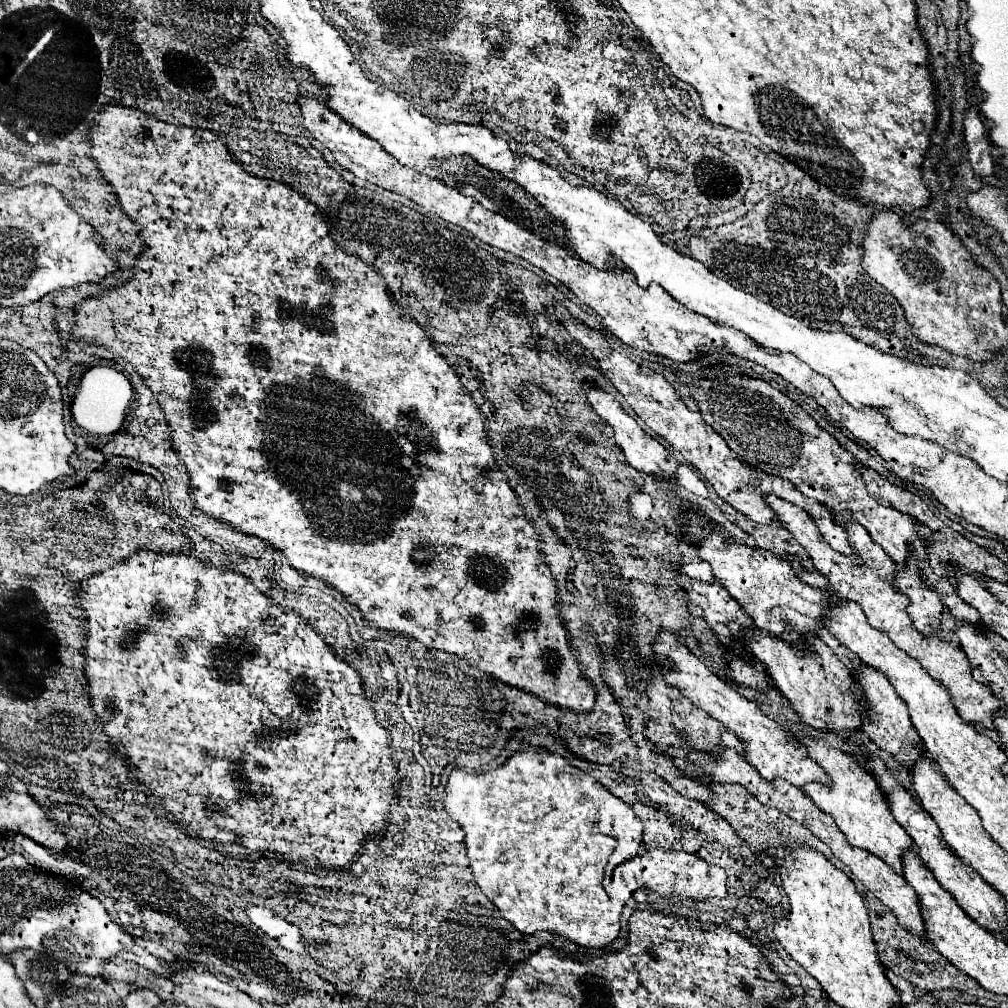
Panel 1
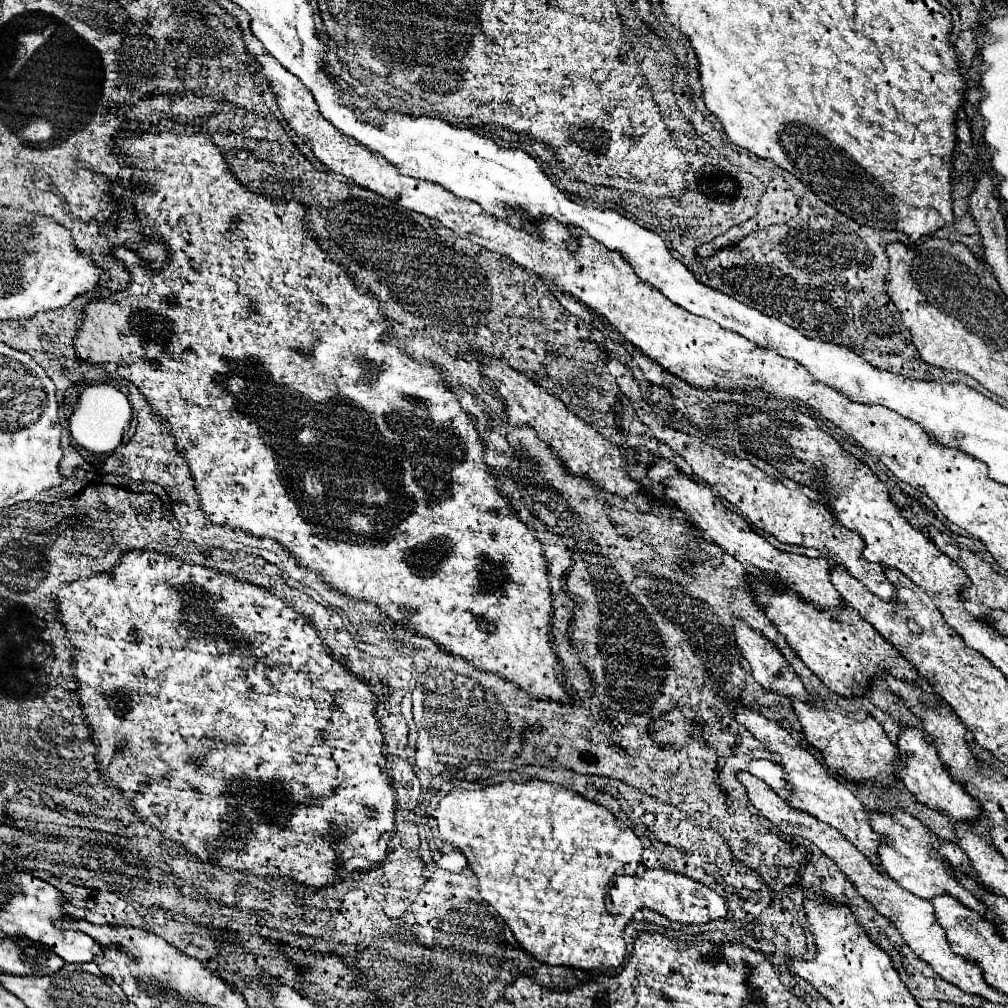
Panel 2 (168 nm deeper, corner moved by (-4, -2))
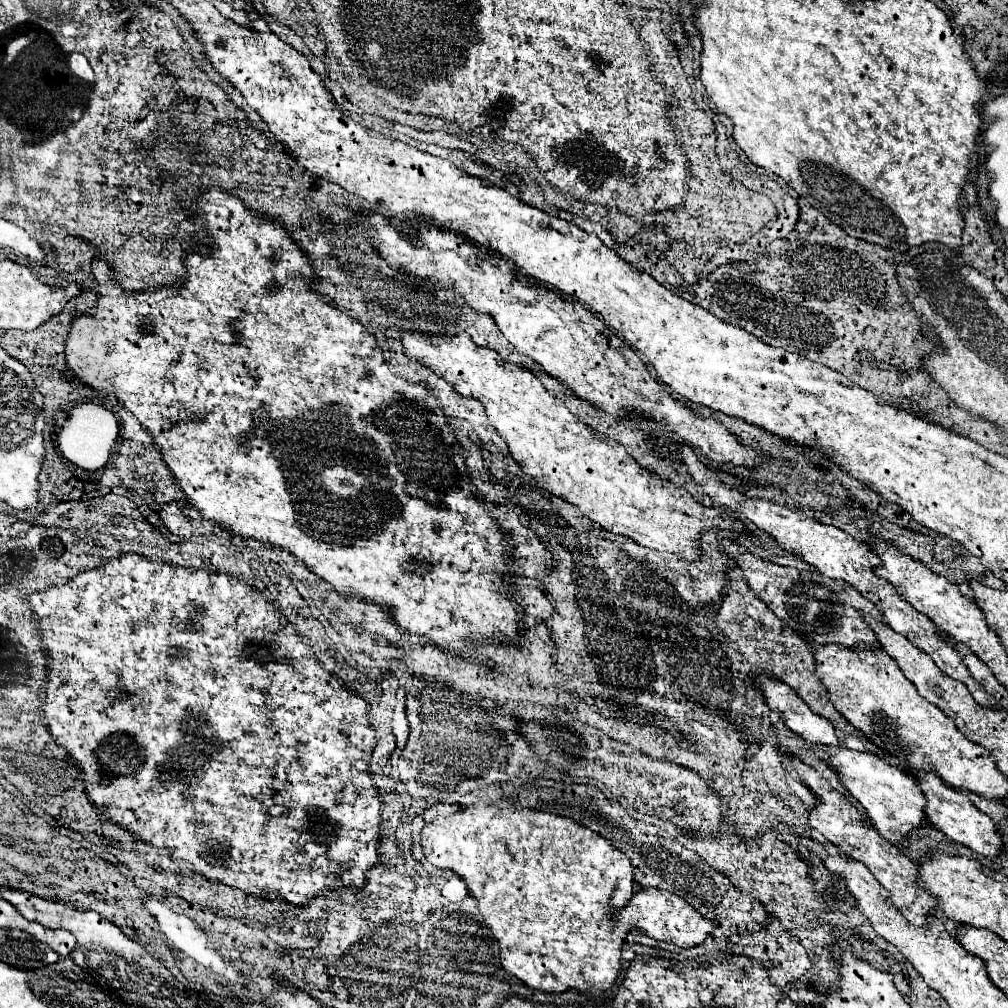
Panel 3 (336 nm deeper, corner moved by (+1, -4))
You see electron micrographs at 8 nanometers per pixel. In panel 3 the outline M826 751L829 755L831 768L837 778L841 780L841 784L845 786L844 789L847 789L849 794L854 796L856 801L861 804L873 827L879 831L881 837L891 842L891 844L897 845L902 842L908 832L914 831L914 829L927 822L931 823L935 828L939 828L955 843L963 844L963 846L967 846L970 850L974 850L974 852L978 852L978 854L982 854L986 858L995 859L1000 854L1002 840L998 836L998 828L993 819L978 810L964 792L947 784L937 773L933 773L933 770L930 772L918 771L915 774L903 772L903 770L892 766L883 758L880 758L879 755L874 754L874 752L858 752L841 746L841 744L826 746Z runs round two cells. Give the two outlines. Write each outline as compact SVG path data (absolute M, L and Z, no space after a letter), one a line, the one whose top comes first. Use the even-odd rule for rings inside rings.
M841 744L826 746L826 751L831 768L841 780L841 784L845 786L844 789L847 789L849 794L861 804L869 821L885 840L897 845L908 835L908 832L926 824L924 811L926 800L913 773L899 770L874 752L858 752Z
M933 770L915 772L914 779L921 787L926 800L924 811L927 823L939 828L955 843L963 844L986 858L995 859L1000 854L1002 840L998 836L996 824L987 814L978 810L964 792L947 784L937 773L933 773Z

